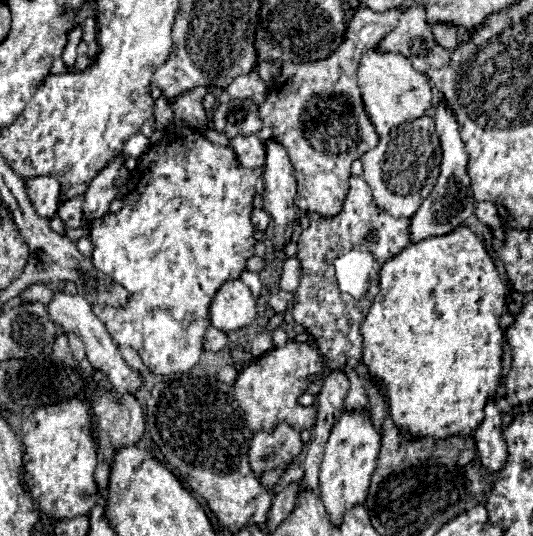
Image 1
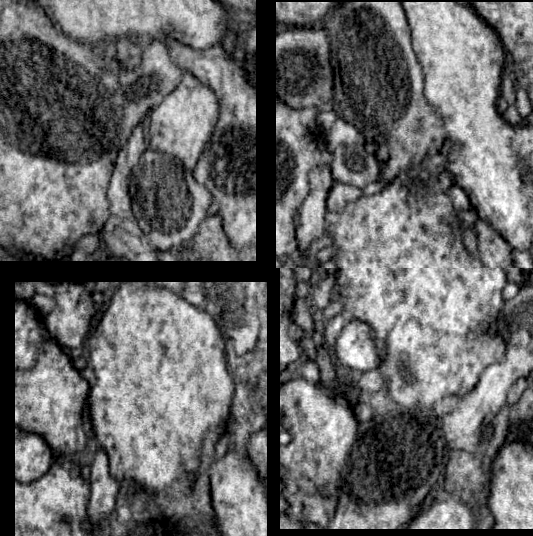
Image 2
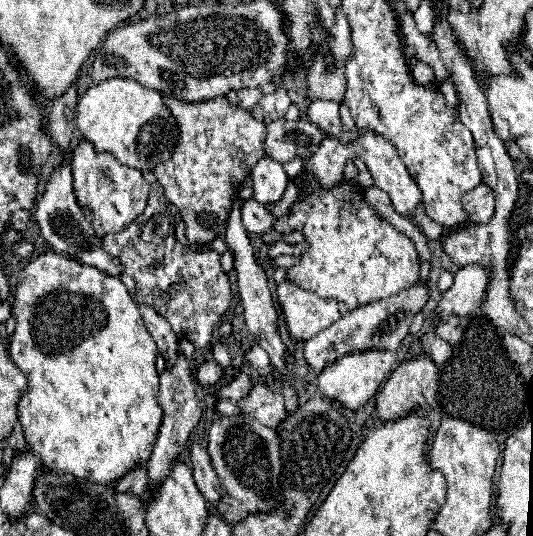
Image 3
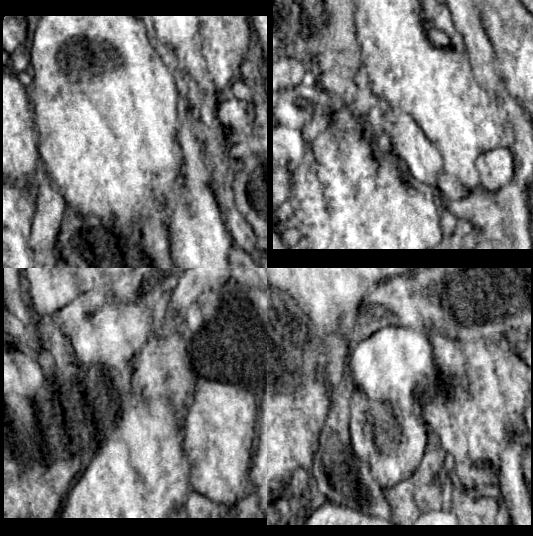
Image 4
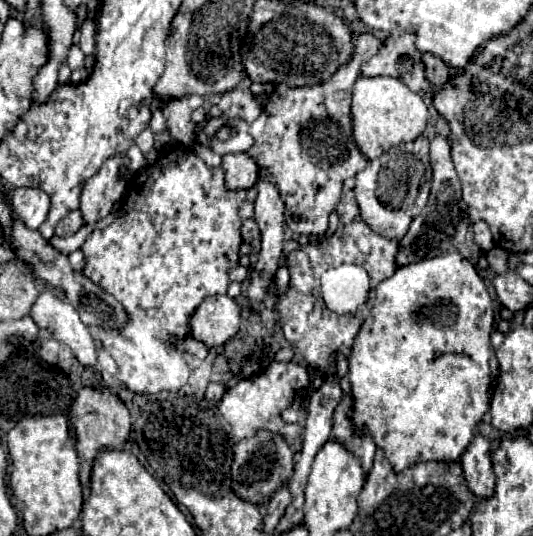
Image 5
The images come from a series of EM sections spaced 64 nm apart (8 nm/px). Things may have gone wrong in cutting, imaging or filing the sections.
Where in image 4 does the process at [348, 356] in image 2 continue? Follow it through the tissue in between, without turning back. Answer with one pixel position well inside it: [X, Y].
[54, 287]

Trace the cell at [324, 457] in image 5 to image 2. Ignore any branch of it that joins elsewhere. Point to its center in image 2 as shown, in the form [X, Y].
[243, 503]

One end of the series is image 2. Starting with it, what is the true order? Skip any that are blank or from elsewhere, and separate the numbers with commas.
2, 1, 5, 4, 3

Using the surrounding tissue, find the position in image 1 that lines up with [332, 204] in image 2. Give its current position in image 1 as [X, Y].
[260, 155]

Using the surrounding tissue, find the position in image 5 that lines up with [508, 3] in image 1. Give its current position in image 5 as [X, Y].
[503, 24]

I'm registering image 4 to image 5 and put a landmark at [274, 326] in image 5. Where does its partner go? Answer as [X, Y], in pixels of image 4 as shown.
[249, 61]

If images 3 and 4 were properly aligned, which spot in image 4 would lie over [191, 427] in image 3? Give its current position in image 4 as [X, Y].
[215, 166]

